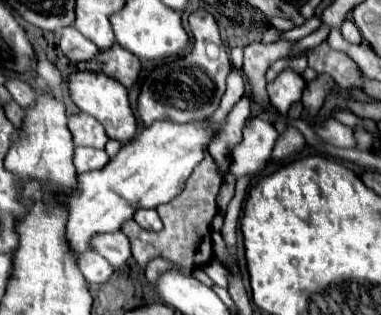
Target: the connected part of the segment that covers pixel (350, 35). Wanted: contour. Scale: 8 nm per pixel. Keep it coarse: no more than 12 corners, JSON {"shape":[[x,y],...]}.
{"shape":[[352,21],[343,22],[341,33],[349,43],[362,41]]}

